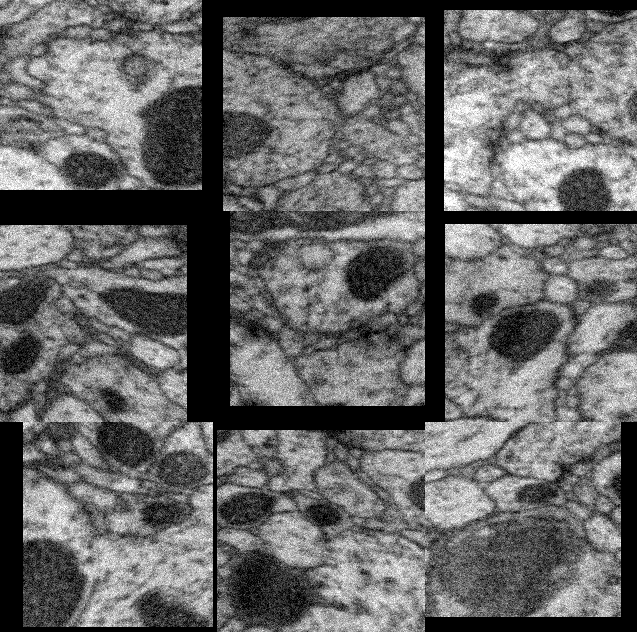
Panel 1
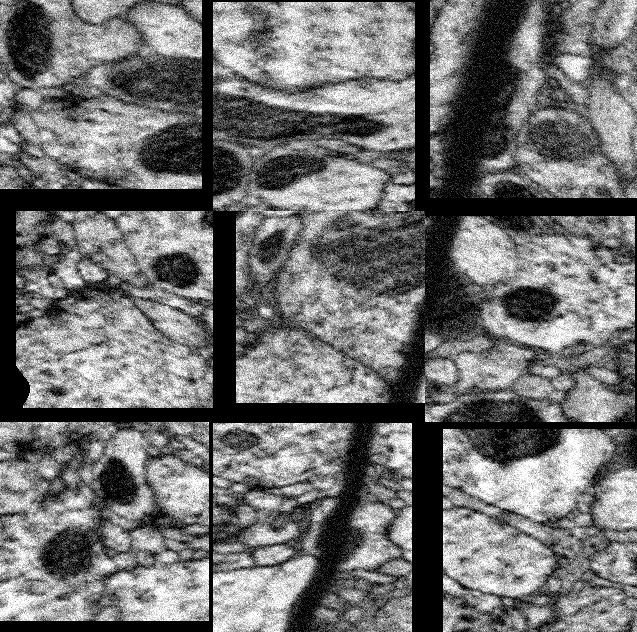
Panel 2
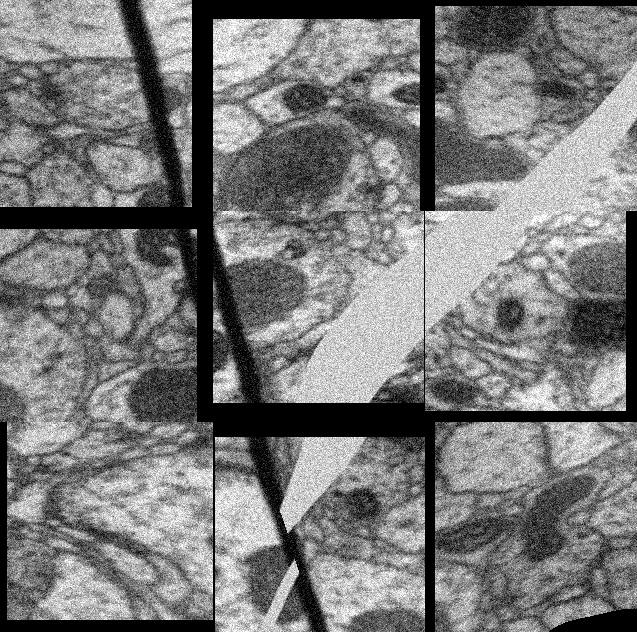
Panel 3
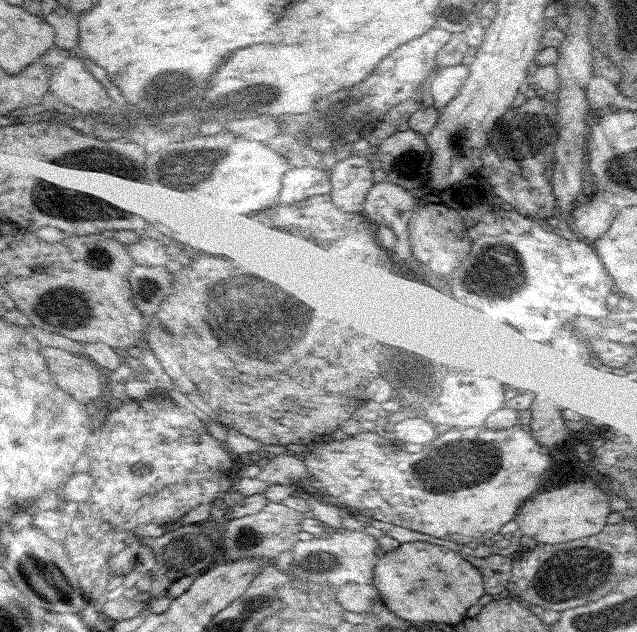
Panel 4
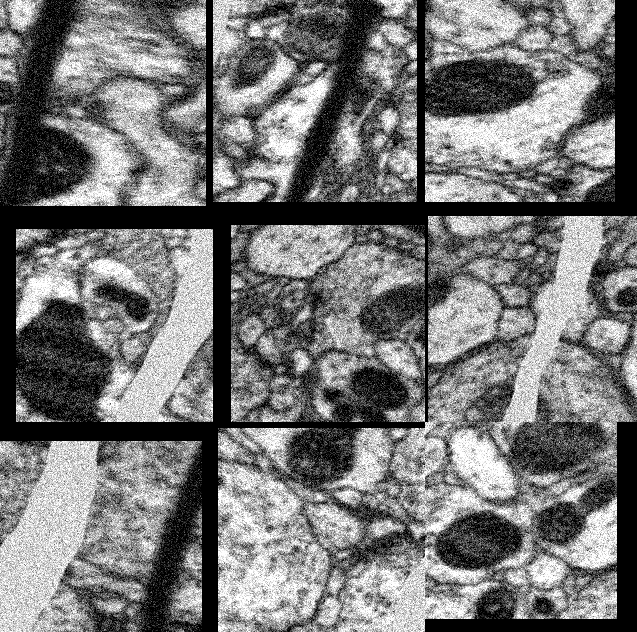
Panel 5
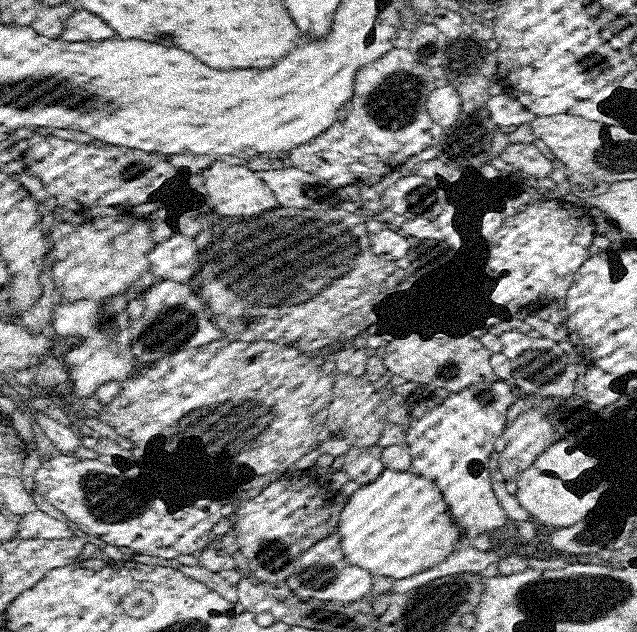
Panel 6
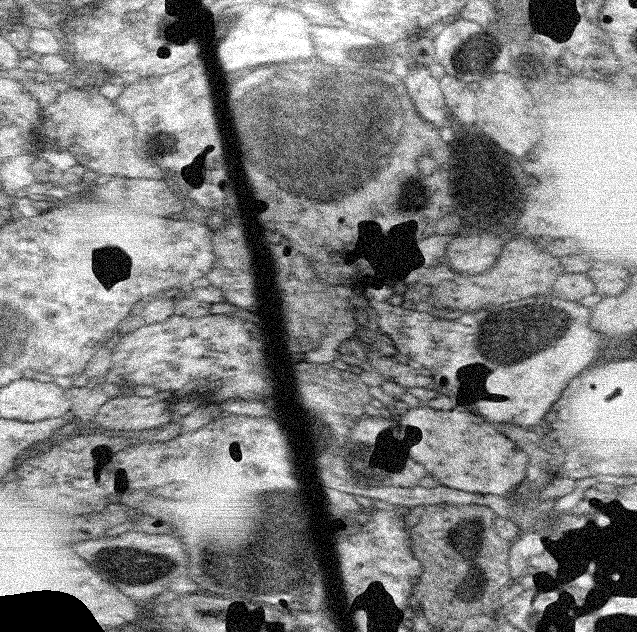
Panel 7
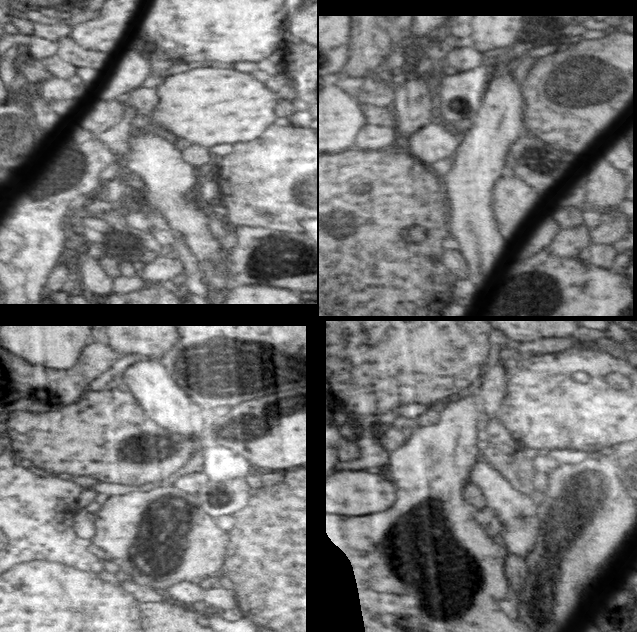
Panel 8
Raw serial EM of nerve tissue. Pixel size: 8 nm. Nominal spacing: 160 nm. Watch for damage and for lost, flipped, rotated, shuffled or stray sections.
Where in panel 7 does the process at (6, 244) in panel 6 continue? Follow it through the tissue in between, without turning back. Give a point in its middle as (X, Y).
(91, 129)

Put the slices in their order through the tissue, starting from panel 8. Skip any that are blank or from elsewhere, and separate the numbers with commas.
8, 5, 4, 2, 7, 1, 6, 3

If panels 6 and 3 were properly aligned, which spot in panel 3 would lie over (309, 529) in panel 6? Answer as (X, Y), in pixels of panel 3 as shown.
(402, 474)

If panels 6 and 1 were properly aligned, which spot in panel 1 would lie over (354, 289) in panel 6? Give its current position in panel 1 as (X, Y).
(572, 596)

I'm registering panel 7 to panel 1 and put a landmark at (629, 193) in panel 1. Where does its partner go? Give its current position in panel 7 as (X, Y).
(251, 347)

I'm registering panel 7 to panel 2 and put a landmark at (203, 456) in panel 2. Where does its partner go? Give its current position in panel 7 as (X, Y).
(231, 320)

